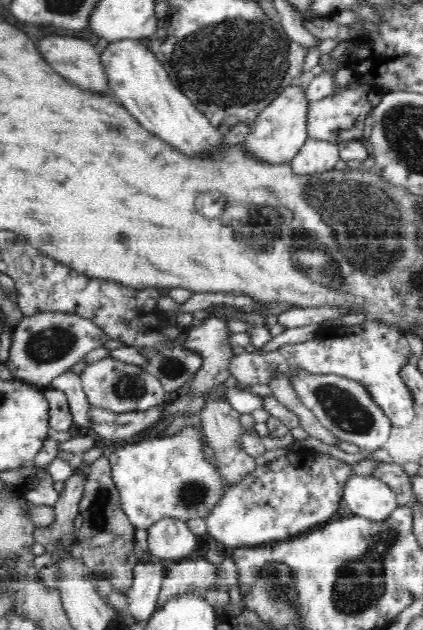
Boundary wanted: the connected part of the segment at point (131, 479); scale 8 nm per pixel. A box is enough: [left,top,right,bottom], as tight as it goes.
[109,426,226,529]

